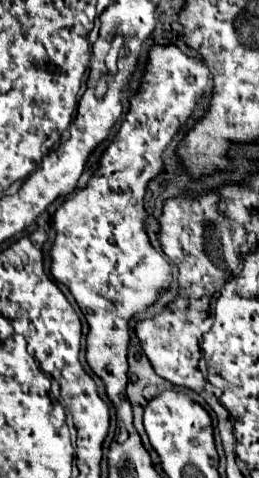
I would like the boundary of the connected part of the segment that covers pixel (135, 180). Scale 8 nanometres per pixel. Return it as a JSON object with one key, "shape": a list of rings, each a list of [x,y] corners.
{"shape":[[[176,45],[152,47],[148,67],[144,73],[144,83],[138,95],[130,99],[128,115],[122,121],[122,127],[114,141],[102,153],[100,167],[96,169],[88,185],[80,189],[72,199],[64,201],[54,215],[56,239],[50,249],[50,273],[56,281],[64,283],[70,289],[80,309],[86,309],[86,321],[90,325],[90,333],[86,339],[86,359],[92,371],[104,381],[104,385],[126,385],[126,355],[130,345],[128,321],[132,319],[132,315],[138,313],[138,309],[146,309],[148,305],[152,305],[158,299],[158,293],[170,285],[172,265],[150,245],[150,239],[144,229],[144,193],[146,185],[164,169],[162,155],[174,139],[174,135],[190,119],[192,111],[196,109],[198,101],[202,99],[208,87],[208,81],[210,71],[204,65],[204,61],[182,53]]]}

